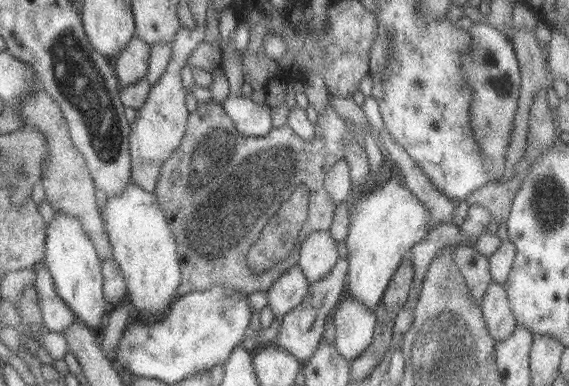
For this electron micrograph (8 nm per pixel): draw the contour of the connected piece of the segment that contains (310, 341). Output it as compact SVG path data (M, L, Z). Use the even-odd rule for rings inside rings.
M338 256L334 266L332 266L330 272L324 278L309 284L300 304L292 308L284 316L281 316L278 333L276 333L276 338L272 341L272 344L278 346L280 350L286 350L290 356L302 363L310 358L310 355L316 349L316 345L318 345L318 341L320 341L320 335L323 334L325 318L328 316L326 312L334 309L338 303L340 292L344 288L346 269L347 259Z

